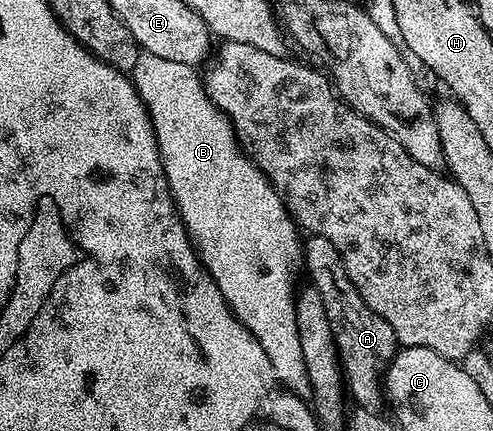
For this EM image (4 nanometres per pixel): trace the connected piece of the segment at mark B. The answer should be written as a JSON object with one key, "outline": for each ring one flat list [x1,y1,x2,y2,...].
{"outline":[[139,51,136,58,136,66,132,73,134,88,138,91,138,97,144,102,154,127,156,142,162,159,162,172,166,176,166,185,170,187,170,196,174,199,176,207,178,207,178,216,182,219,182,225,185,226,186,233,190,235,190,242,193,244,195,252,198,253,199,260,201,260,202,265,205,266,207,272,216,282,220,294,224,294,224,298,228,302,228,306,233,310,235,318,254,335,256,342,260,342,260,346,264,346,264,354,268,354,268,362,272,362,272,370,282,387,287,388,290,392,295,392,300,397,309,397,311,395,311,386,309,378,306,376,303,351,300,350,300,335,296,326,296,306,294,305,296,287,294,288,294,280,290,277,294,272,294,263,297,260,299,263,304,256,304,248,300,243,300,229,290,216,290,212,286,208,286,203,282,201,280,193,270,185,269,178,242,151,238,144,238,139,234,137,234,128,230,125,230,119,208,98,203,77,198,71,199,69,195,65,185,64,184,62,171,62,170,59,159,58,157,54,152,54,151,52]]}

